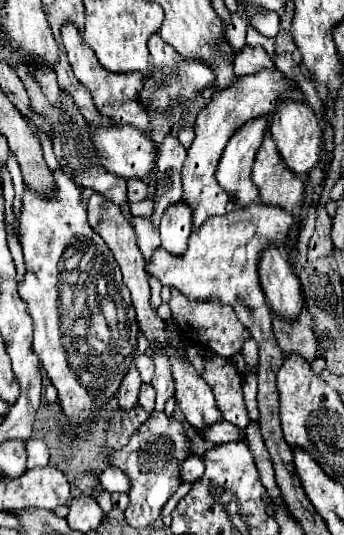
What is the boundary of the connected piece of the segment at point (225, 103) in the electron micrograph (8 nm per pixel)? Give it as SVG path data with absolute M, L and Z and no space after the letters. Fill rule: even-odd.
M263 70L257 72L255 76L245 76L239 78L233 86L219 90L213 100L197 114L195 120L195 140L193 146L187 150L187 160L181 170L181 180L183 180L183 202L191 208L193 212L193 228L199 228L207 218L211 216L223 216L227 214L227 204L229 196L221 190L221 186L215 180L215 170L221 158L221 152L229 138L239 130L245 122L255 120L259 116L267 116L275 112L277 102L283 98L285 90L289 86L295 86L281 70Z

